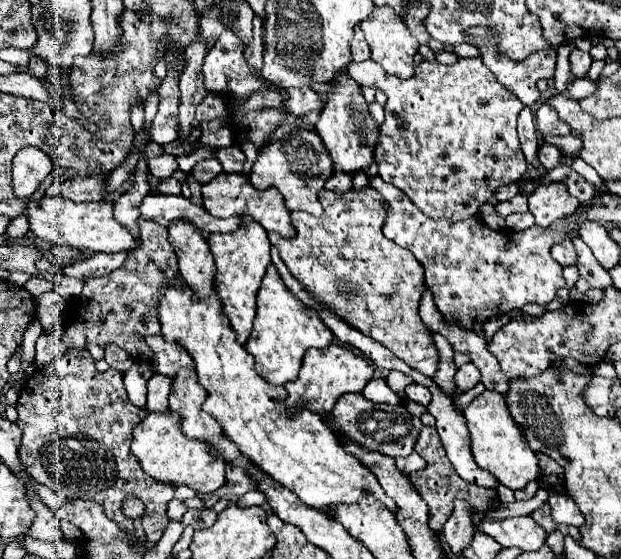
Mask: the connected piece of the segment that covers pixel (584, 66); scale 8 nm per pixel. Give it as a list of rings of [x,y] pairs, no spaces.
[[[577,48],[571,52],[569,60],[571,60],[571,70],[573,70],[573,74],[577,78],[583,78],[587,74],[591,62],[593,62],[591,56],[589,56],[589,52],[583,52],[583,50],[577,50]]]

